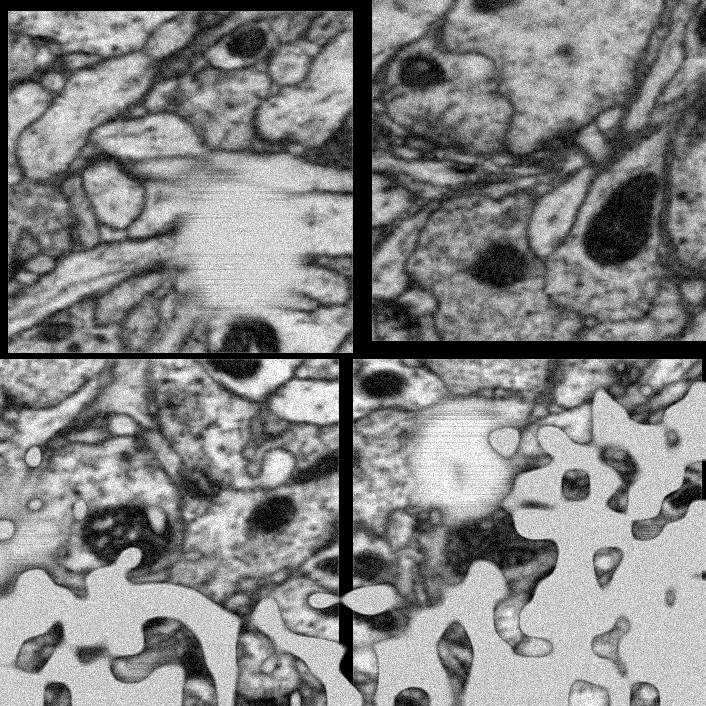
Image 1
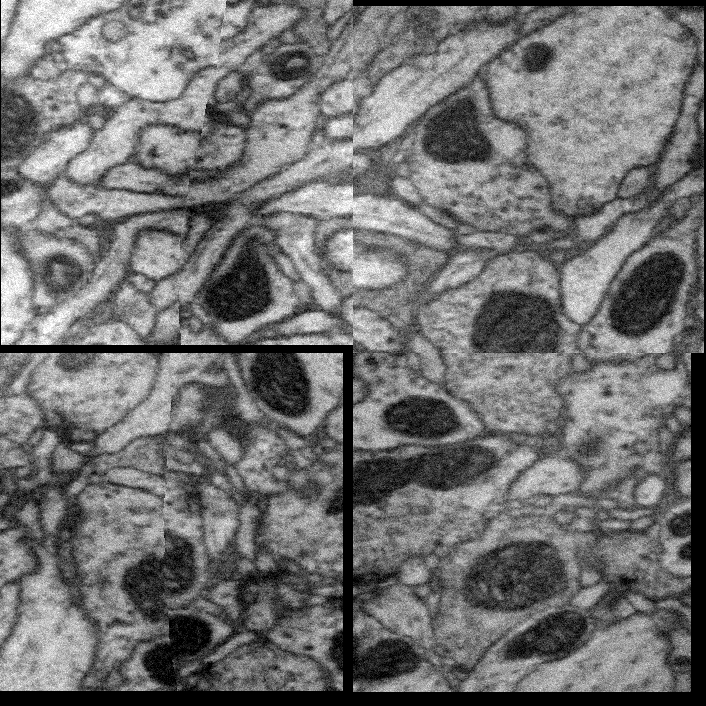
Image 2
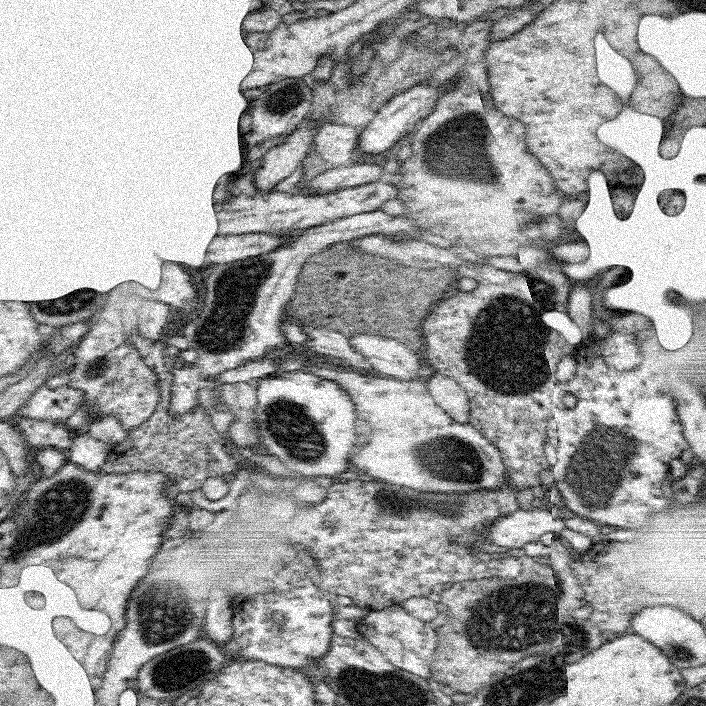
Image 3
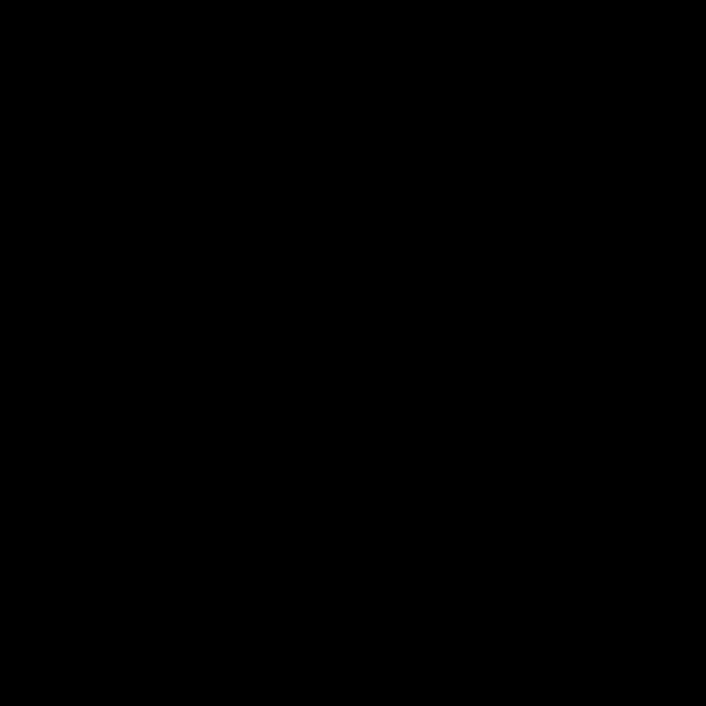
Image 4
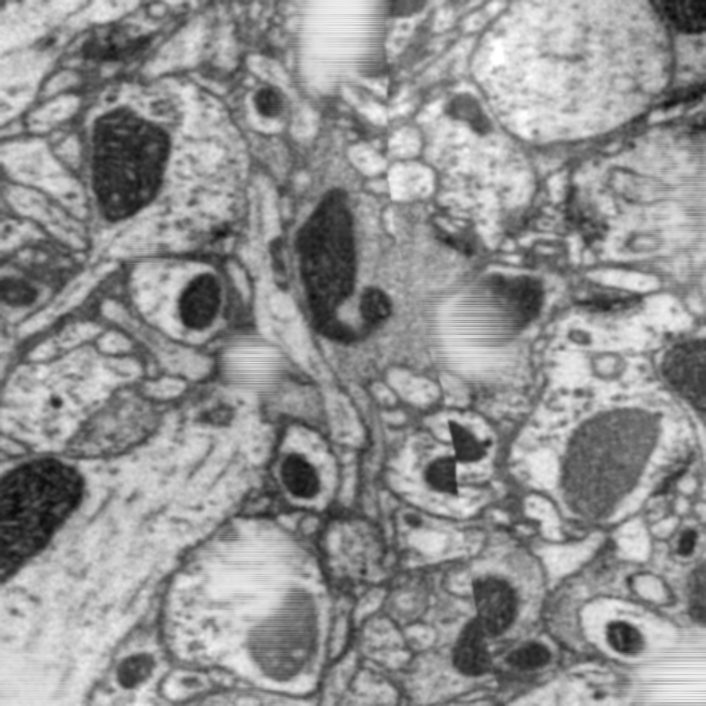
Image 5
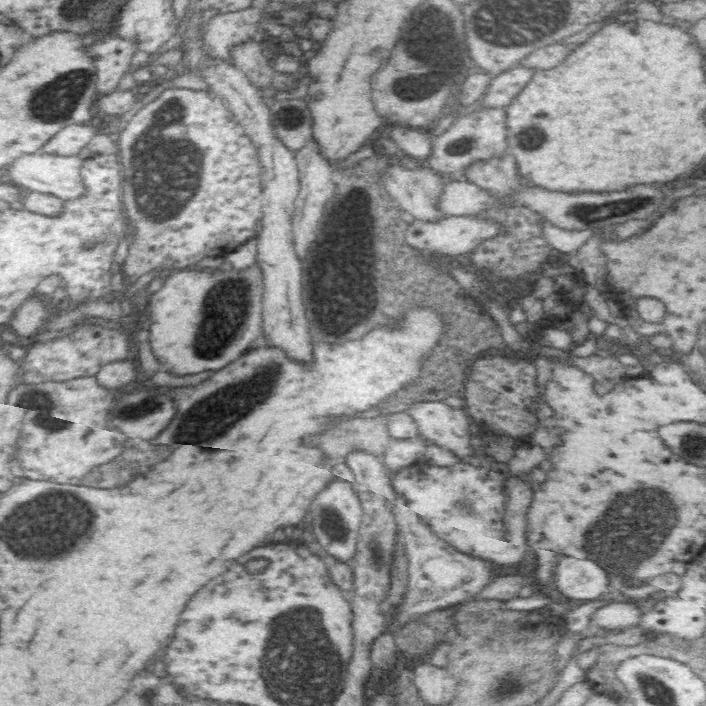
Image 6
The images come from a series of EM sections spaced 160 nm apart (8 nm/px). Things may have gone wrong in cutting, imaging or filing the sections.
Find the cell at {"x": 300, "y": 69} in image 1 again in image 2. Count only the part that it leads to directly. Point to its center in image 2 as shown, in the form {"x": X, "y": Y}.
{"x": 344, "y": 97}

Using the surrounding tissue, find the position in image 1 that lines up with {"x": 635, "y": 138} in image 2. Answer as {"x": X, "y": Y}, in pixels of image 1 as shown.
{"x": 598, "y": 60}

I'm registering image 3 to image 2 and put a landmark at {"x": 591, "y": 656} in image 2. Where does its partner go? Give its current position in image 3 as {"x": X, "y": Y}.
{"x": 611, "y": 659}

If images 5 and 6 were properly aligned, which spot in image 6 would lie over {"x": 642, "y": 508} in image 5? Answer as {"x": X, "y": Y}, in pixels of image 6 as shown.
{"x": 671, "y": 572}

